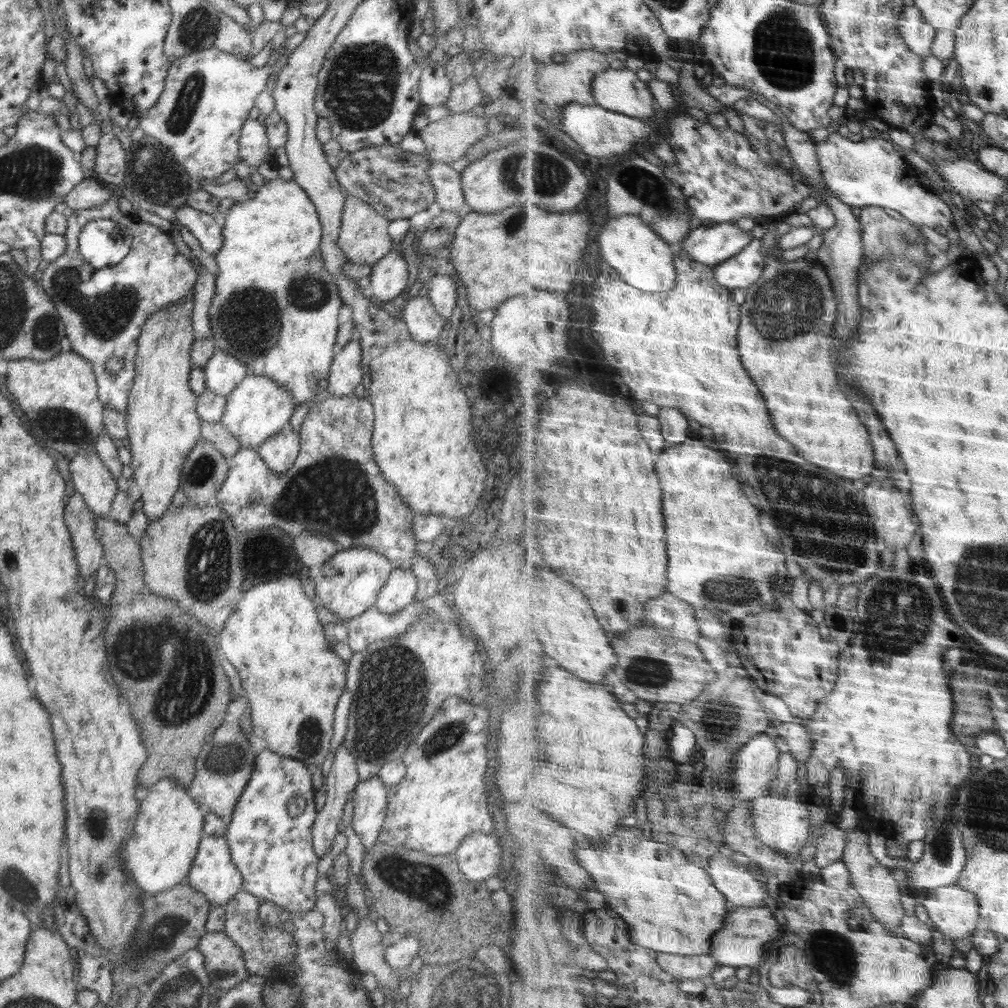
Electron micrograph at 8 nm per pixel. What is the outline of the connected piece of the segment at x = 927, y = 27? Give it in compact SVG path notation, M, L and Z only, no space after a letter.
M916 5L907 6L899 25L910 50L924 57L933 55L933 44L939 29L926 20L920 8Z

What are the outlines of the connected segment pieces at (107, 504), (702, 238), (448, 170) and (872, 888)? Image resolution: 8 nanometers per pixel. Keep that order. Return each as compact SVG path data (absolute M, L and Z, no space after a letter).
M95 449L77 452L70 460L72 484L86 506L100 517L110 516L112 499L118 492L112 473L102 464Z
M736 222L710 227L698 224L679 250L685 250L698 262L715 267L740 254L754 239L752 233L739 228Z
M432 159L427 175L433 186L436 203L448 212L456 212L461 218L471 210L466 204L461 185L461 174L448 162L438 162Z
M859 826L848 830L846 836L848 836L846 837L847 846L843 859L850 867L854 887L865 897L874 915L886 926L893 928L893 930L900 930L898 933L901 933L906 910L904 910L904 906L902 905L902 890L900 890L900 884L898 884L898 880L894 878L892 869L878 862L876 856L869 850L868 834L861 830Z

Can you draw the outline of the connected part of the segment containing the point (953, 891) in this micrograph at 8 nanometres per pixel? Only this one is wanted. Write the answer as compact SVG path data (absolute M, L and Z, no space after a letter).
M959 882L932 890L921 902L934 922L934 929L948 938L970 939L973 932L982 927L979 896L966 890Z

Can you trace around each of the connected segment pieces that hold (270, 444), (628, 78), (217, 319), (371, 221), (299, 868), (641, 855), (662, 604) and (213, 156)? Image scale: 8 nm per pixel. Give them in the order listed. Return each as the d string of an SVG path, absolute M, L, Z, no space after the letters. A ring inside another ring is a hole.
M287 425L257 448L267 468L282 474L294 464L300 448L299 434Z
M606 70L604 76L598 76L598 80L594 82L594 97L598 101L598 105L604 108L620 111L621 113L649 120L656 114L654 101L657 102L652 94L652 90L648 87L648 83L638 78L636 72L632 70Z
M278 177L277 179L265 181L261 187L253 189L251 199L248 202L242 202L242 204L236 202L226 214L222 229L223 243L214 255L219 270L215 275L215 293L209 310L214 345L216 345L216 348L228 352L228 354L243 362L249 369L249 374L267 376L275 380L275 382L279 382L283 388L291 392L297 404L296 408L300 404L310 403L318 394L327 390L329 372L335 355L333 347L337 342L337 330L340 324L338 311L343 304L339 295L337 280L333 274L326 270L322 253L319 249L322 229L318 212L310 198L308 198L306 191L297 182L293 180L286 181Z
M348 196L345 200L337 243L343 254L346 255L348 262L373 265L391 250L399 249L393 244L393 240L391 241L386 230L390 219L378 215L368 203L356 199L356 197Z
M264 749L255 756L254 770L235 804L231 817L227 817L226 844L231 852L232 862L242 875L242 889L256 895L262 902L277 904L293 913L304 912L315 907L317 899L316 881L318 880L318 861L312 844L312 828L317 811L314 807L316 790L312 786L312 769L301 760L280 756ZM300 794L306 800L306 807L297 817L288 815L286 803L290 798Z
M622 825L622 828L618 828L612 836L606 838L590 840L580 837L580 839L583 841L582 847L575 850L579 863L591 872L596 881L597 890L605 896L608 906L619 912L634 926L634 930L642 932L642 936L634 938L634 942L640 942L644 946L656 948L665 953L712 954L712 938L724 928L725 916L730 910L729 900L714 884L713 876L707 869L691 861L681 848L653 838L648 840L640 827L629 829Z
M668 592L651 601L646 610L644 624L659 627L660 631L669 637L683 637L688 640L692 638L696 643L702 638L702 630L696 620L698 608Z
M214 46L207 48L206 50L190 53L188 56L181 56L171 62L170 68L168 68L168 76L166 76L166 86L158 98L158 104L154 104L154 108L150 108L148 112L138 113L140 117L140 122L138 122L138 127L144 131L144 135L148 135L160 142L163 146L170 149L175 156L175 159L184 167L185 172L194 182L195 186L199 180L215 180L221 181L227 176L233 174L233 169L236 168L237 163L241 160L239 155L239 139L241 136L242 126L244 126L245 120L248 119L248 114L251 109L255 106L256 98L260 96L264 90L267 89L268 78L271 75L271 66L266 64L263 68L256 68L251 65L247 60L240 60L234 53L227 53Z

